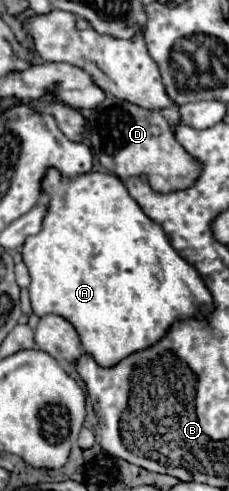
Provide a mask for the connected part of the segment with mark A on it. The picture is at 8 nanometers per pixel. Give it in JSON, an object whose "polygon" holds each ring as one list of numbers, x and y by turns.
{"polygon":[[49,167,41,181,41,191,49,195,43,229,27,237,21,249,23,263,31,275,31,307,39,317,47,313,65,317,79,333,83,349,91,353,99,365,115,365,123,357,153,345,177,319,195,315,203,319,213,311,211,293,199,273,179,257,163,229,143,213,119,177,89,171,69,179,63,177,59,169]]}

